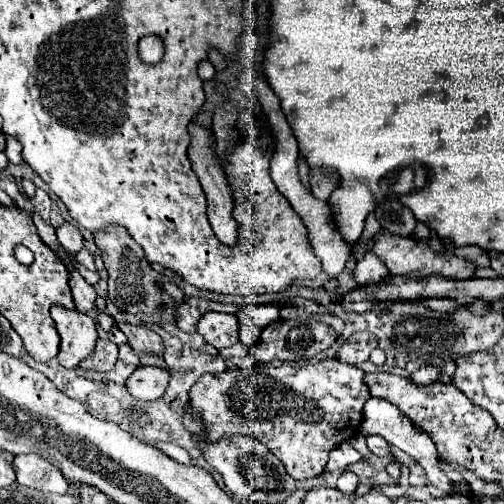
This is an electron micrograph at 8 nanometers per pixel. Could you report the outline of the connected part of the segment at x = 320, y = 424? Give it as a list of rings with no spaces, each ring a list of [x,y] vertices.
[[[323,359],[315,365],[305,367],[251,367],[237,371],[223,371],[219,375],[201,375],[189,391],[191,411],[203,421],[203,439],[207,443],[217,443],[235,435],[253,435],[267,449],[283,461],[287,473],[293,479],[313,479],[321,475],[329,451],[343,441],[349,441],[361,425],[363,403],[371,397],[369,387],[363,381],[365,371],[355,365],[339,363],[337,359]]]

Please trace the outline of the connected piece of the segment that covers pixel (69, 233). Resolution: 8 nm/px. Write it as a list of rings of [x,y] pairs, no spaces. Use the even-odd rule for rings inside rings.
[[[65,223],[65,225],[61,225],[59,229],[57,229],[57,239],[59,239],[59,243],[71,253],[71,255],[77,255],[79,253],[79,249],[83,247],[83,237],[81,237],[81,233],[73,227],[73,225],[69,225],[69,223]]]

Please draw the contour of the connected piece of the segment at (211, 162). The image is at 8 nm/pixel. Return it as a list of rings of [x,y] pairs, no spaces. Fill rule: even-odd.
[[[191,123],[189,125],[189,135],[191,135],[191,147],[189,147],[189,159],[193,163],[193,171],[197,173],[199,177],[199,183],[205,191],[205,197],[207,197],[207,217],[209,217],[209,223],[213,227],[213,233],[221,239],[221,243],[233,247],[239,243],[239,233],[237,233],[237,219],[233,217],[233,193],[231,193],[231,187],[225,179],[225,173],[221,169],[221,161],[217,159],[215,151],[211,149],[211,135],[207,133],[207,129]]]

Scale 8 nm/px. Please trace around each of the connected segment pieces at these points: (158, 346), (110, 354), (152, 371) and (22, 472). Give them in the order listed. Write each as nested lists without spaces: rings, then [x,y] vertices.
[[[121,321],[119,329],[127,335],[129,339],[129,347],[141,355],[141,353],[149,353],[149,355],[163,355],[163,341],[157,333],[153,333],[151,329],[145,329],[141,325],[131,325]]]
[[[99,339],[93,357],[87,357],[81,363],[81,367],[91,371],[111,371],[115,361],[117,361],[117,345],[107,339]]]
[[[137,367],[135,373],[127,379],[127,391],[135,397],[135,399],[143,399],[143,401],[155,401],[159,399],[165,389],[167,389],[167,381],[169,381],[169,373],[165,369],[159,367]]]
[[[15,455],[13,469],[17,475],[17,483],[21,485],[41,489],[41,491],[51,491],[51,493],[65,493],[69,489],[59,469],[53,469],[53,465],[47,463],[43,457]]]

